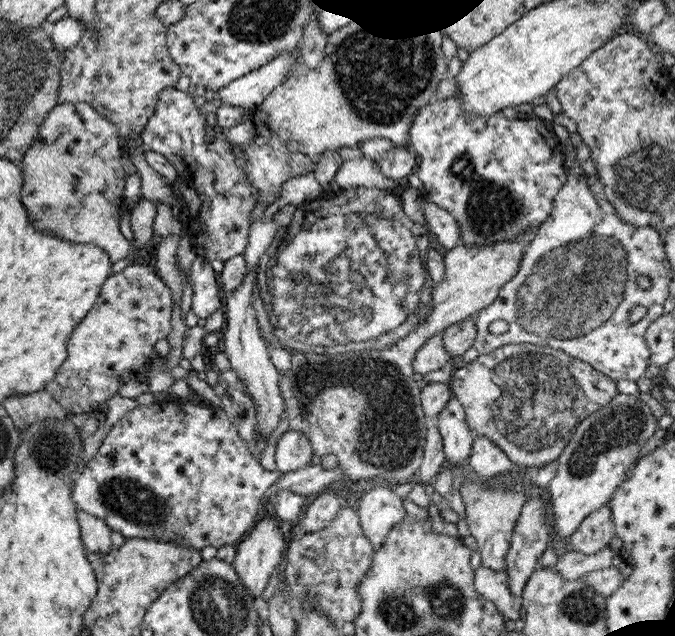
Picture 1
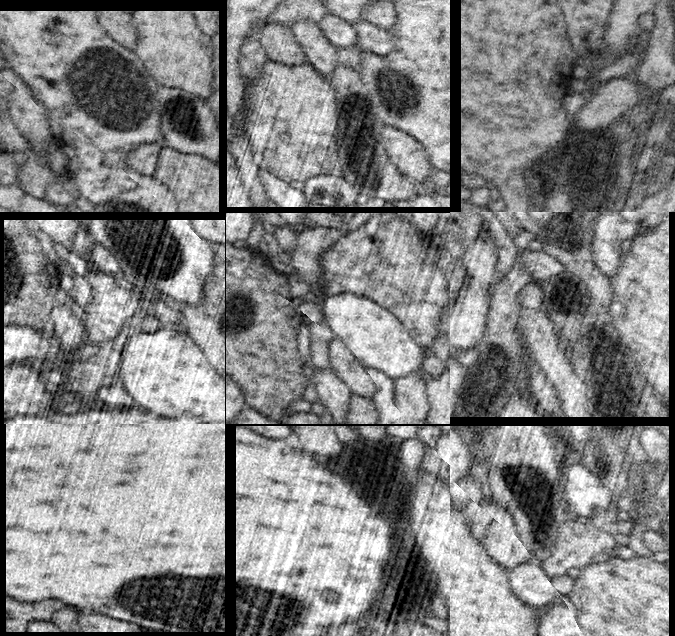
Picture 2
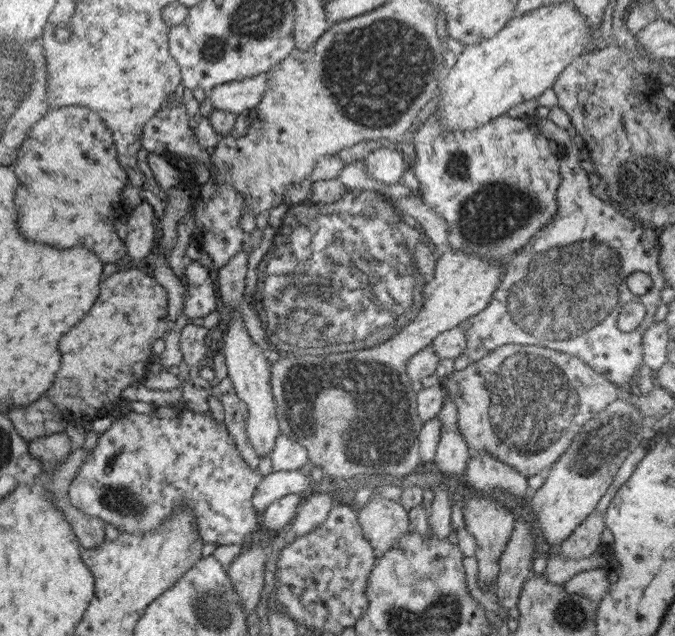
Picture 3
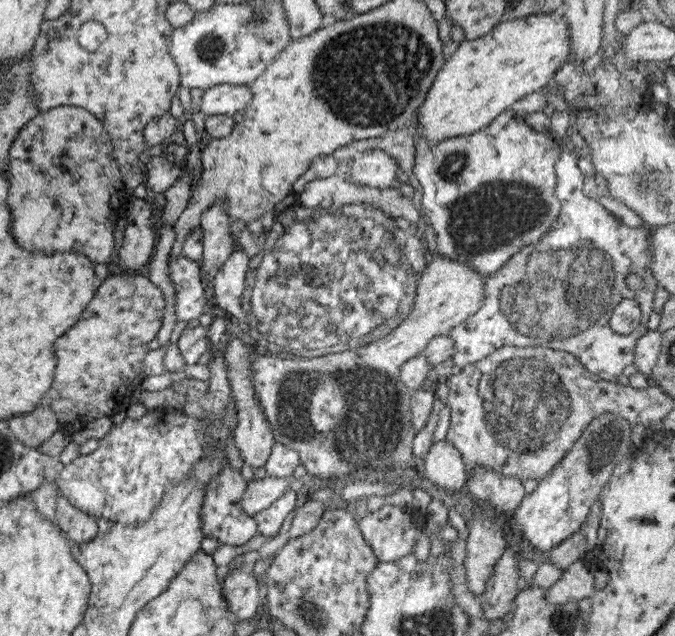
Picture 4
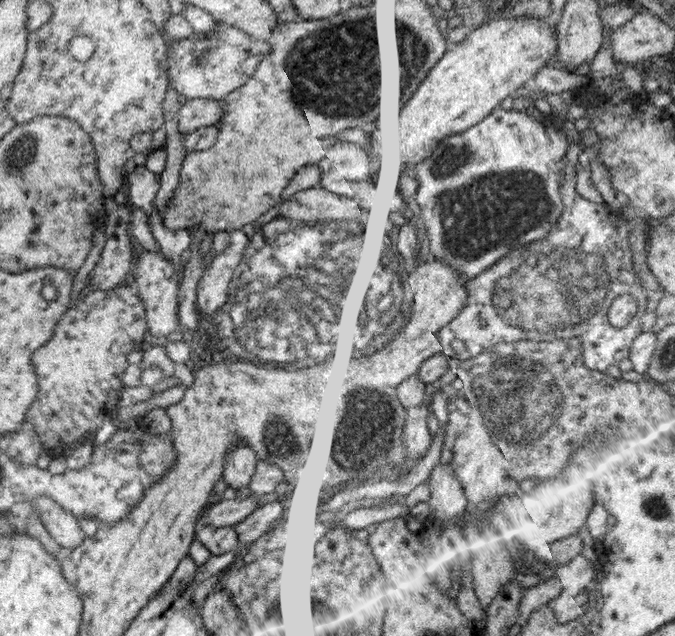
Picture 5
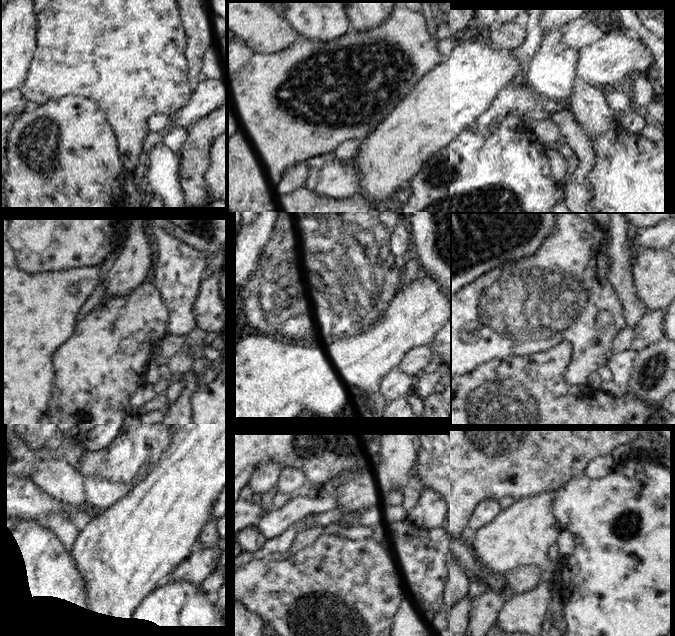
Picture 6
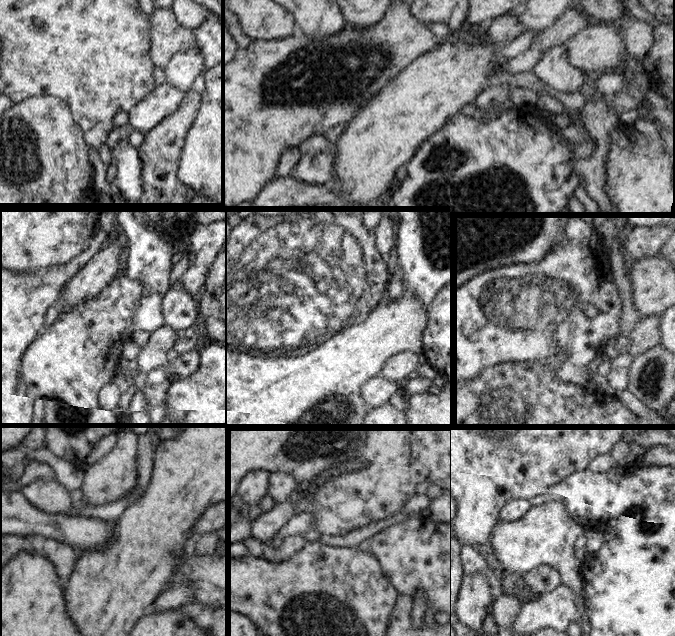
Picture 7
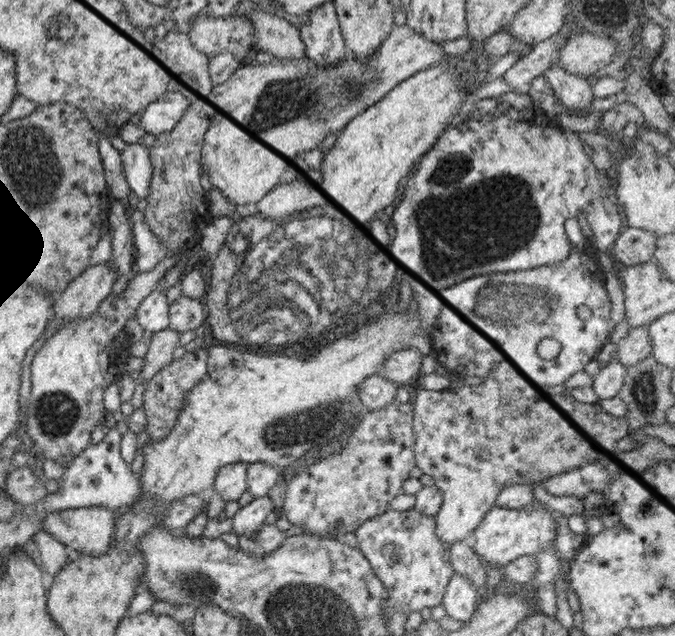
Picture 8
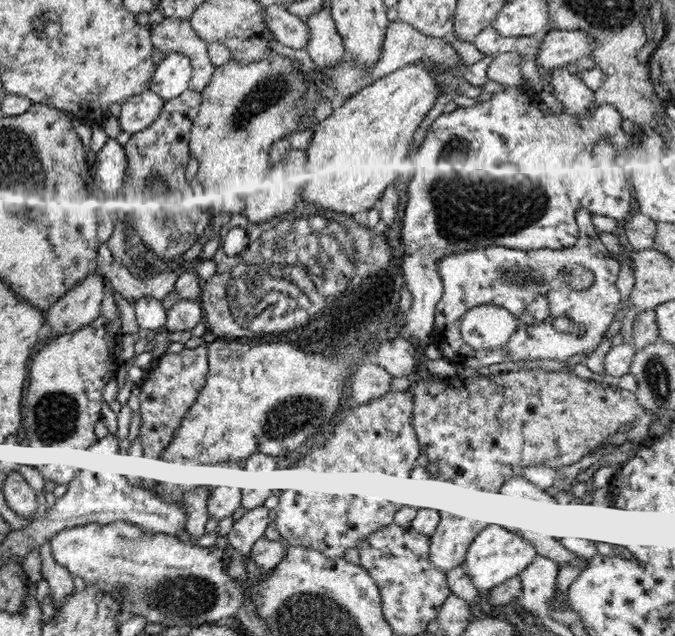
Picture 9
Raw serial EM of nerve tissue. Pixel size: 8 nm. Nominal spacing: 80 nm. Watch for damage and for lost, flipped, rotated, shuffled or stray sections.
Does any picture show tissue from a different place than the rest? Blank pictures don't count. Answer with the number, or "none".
2

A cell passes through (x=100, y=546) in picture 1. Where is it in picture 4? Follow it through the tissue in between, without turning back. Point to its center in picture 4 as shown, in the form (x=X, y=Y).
(x=80, y=528)

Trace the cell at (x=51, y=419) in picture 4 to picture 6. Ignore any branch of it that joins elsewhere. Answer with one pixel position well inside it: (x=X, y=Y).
(x=40, y=429)

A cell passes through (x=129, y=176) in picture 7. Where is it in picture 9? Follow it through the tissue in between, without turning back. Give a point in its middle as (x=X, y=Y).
(x=112, y=170)

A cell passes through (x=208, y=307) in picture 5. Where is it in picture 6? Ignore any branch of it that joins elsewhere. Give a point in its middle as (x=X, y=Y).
(x=250, y=240)

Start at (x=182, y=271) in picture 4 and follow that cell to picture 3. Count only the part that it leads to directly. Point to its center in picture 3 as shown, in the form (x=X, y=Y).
(x=200, y=302)

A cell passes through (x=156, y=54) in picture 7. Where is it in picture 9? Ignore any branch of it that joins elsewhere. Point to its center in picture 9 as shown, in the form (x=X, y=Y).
(x=172, y=35)

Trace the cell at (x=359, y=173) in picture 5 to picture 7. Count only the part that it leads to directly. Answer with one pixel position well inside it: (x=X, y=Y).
(x=316, y=169)

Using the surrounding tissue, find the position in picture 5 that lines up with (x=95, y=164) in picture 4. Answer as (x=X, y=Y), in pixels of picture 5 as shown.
(x=80, y=174)

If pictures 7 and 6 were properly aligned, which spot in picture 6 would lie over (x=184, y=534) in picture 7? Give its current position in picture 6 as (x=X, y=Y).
(x=186, y=515)

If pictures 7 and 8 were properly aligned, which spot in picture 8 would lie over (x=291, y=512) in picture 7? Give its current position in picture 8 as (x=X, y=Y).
(x=278, y=500)

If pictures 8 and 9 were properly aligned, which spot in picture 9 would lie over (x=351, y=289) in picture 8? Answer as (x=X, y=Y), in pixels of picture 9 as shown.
(x=354, y=277)

